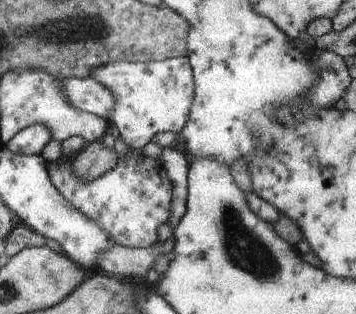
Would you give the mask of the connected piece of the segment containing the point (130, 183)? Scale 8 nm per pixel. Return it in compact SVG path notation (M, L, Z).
M137 150L128 151L117 160L110 172L90 182L74 174L72 159L47 163L50 182L64 196L64 200L82 216L98 224L98 228L102 228L102 232L106 232L106 236L114 240L115 244L144 249L158 242L158 228L162 224L168 224L172 216L173 200L172 182L158 160L154 161L144 153L140 155Z

